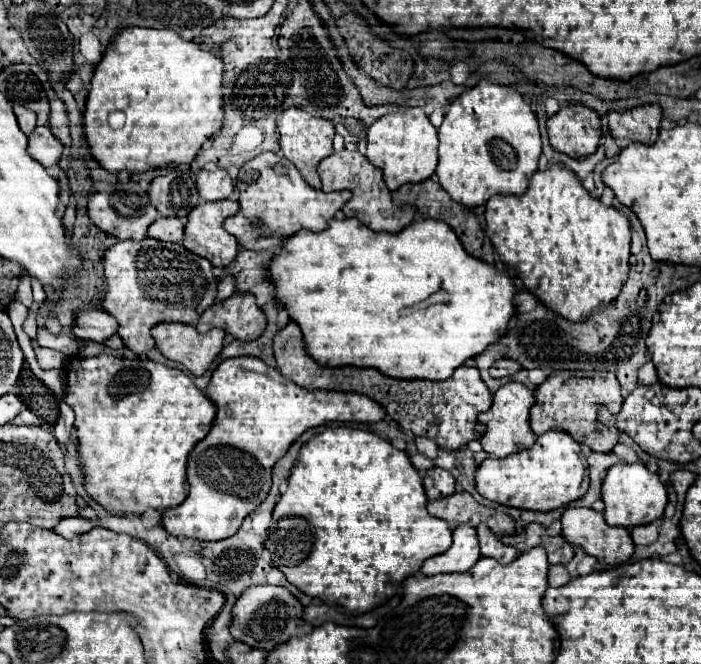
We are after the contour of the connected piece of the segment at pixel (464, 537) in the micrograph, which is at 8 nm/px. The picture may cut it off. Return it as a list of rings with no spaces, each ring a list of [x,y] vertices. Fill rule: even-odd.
[[[458,525],[454,529],[454,543],[452,547],[436,557],[430,557],[422,565],[424,575],[438,575],[438,573],[464,573],[480,559],[480,545],[476,537],[476,529],[470,525]]]

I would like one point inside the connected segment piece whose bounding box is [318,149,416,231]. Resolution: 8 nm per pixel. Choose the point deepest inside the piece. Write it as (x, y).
(371, 204)

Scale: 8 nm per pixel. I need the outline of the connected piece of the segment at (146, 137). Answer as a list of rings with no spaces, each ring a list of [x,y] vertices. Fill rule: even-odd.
[[[130,27],[112,39],[94,69],[84,111],[84,131],[90,155],[102,169],[110,173],[144,173],[148,169],[190,163],[202,143],[220,131],[222,119],[222,59],[202,51],[192,41],[184,41],[170,29]]]

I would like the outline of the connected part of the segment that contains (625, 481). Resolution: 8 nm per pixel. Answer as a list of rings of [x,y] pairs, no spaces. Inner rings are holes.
[[[618,463],[608,469],[608,475],[602,483],[602,501],[604,501],[604,519],[610,527],[638,527],[648,525],[662,517],[664,507],[668,503],[668,493],[664,483],[658,479],[656,473],[650,473],[644,465],[634,463]]]

